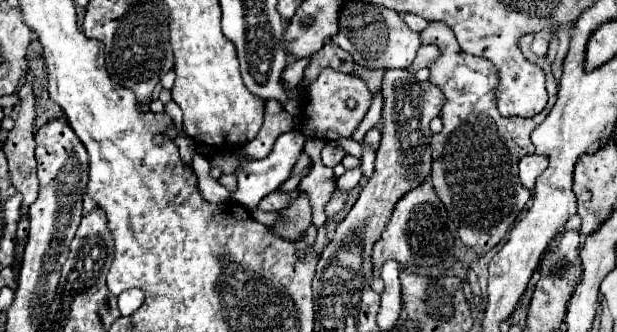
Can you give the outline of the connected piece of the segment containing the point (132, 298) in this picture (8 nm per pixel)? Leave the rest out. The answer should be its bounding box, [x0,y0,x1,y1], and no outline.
[119,288,143,316]

